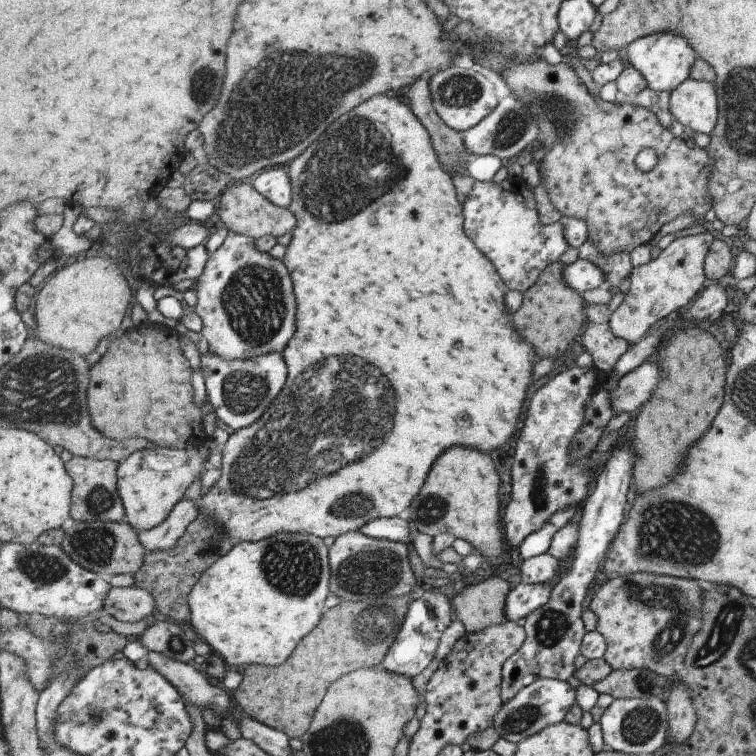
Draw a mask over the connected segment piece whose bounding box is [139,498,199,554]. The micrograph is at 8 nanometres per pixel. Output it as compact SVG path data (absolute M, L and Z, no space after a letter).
M185 498L181 500L165 522L155 528L143 530L139 535L147 554L171 550L199 516L199 506L197 505L197 502Z

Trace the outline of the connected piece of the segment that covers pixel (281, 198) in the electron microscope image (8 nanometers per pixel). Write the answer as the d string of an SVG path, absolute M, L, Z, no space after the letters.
M286 166L265 170L253 181L253 184L273 204L285 208L291 206L291 202L293 202L293 179L289 176Z

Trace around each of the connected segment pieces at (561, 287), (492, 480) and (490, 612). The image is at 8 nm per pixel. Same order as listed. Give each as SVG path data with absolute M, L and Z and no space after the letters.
M559 261L549 265L540 276L540 280L523 294L521 308L517 310L517 314L513 314L515 326L519 328L523 338L531 342L531 346L535 348L541 359L568 352L569 344L579 334L583 334L581 330L587 320L585 312L585 306L589 303L587 297L583 299L582 294L565 284L565 268L567 265Z
M453 446L446 450L437 458L424 488L409 508L407 517L414 531L432 537L451 532L457 539L471 542L491 565L503 564L508 550L505 550L506 538L499 516L501 476L497 467L489 452L469 446Z
M489 577L469 586L457 587L451 603L466 634L507 622L505 604L511 590L509 582L500 577Z

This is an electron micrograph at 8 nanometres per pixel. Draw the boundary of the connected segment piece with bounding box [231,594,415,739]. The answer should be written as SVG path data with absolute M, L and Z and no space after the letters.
M409 594L401 596L401 598L365 602L341 600L338 605L331 607L329 612L325 612L325 618L321 618L321 626L317 626L317 630L308 634L309 638L305 638L305 642L301 642L301 646L297 646L297 654L293 654L293 658L289 658L287 664L275 666L275 668L248 665L243 673L242 683L237 690L231 693L236 705L260 723L285 732L289 738L301 739L303 734L309 730L311 718L313 718L317 706L323 702L325 692L329 690L329 686L335 680L339 680L341 674L353 672L357 668L375 668L382 664L397 635L401 634L401 630L405 628L405 617L409 614L409 606L413 602L415 599L412 600Z

